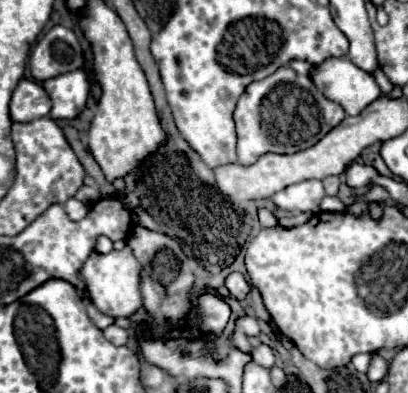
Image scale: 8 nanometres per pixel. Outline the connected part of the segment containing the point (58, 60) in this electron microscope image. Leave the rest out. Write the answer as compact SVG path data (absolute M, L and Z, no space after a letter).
M54 26L48 30L30 54L30 72L36 82L82 68L82 48L70 28Z

